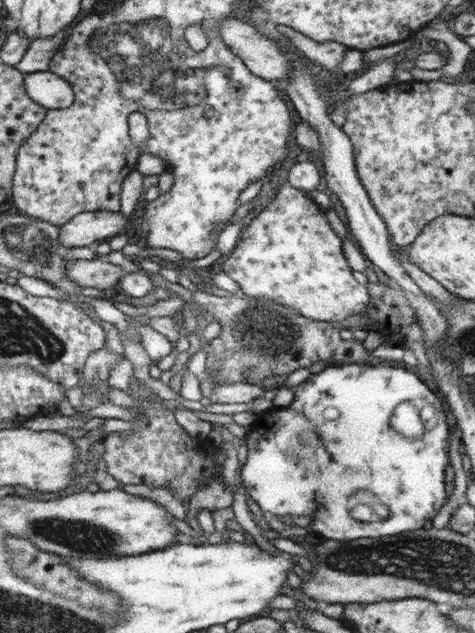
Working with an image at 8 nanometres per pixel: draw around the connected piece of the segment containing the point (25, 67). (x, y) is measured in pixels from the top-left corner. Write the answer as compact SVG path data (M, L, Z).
M67 26L52 38L34 39L30 43L25 57L22 57L21 63L18 63L16 68L25 74L49 70L52 59L62 49L72 28Z

